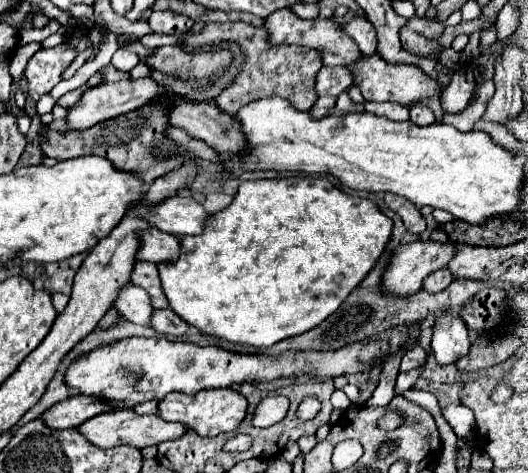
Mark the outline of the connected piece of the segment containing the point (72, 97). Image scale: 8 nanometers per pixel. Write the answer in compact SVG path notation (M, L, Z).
M88 83L80 85L78 89L74 89L74 91L66 93L64 97L60 97L60 99L58 99L58 105L62 105L62 107L74 107L74 105L80 101L80 97L82 97L90 87L92 87L92 85L88 85Z

